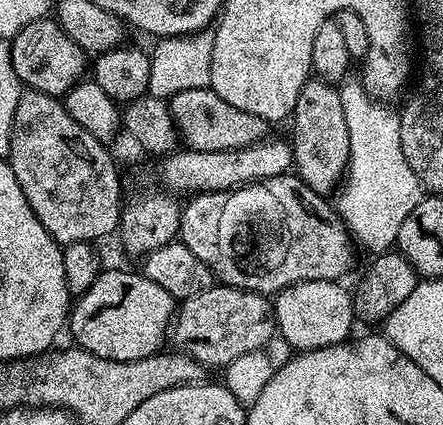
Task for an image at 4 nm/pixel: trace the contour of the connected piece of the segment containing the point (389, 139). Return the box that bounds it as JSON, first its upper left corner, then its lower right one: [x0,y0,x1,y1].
[335,80,425,251]

